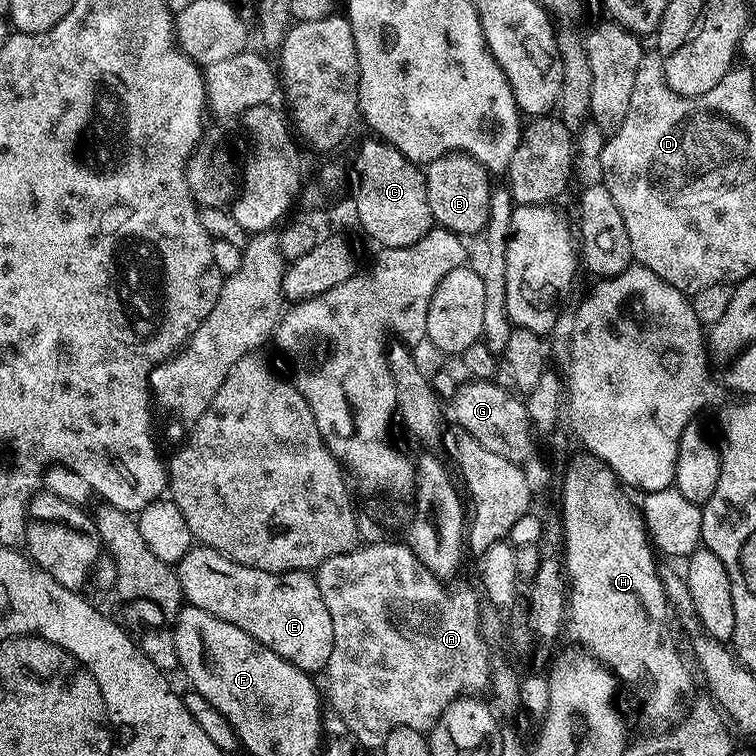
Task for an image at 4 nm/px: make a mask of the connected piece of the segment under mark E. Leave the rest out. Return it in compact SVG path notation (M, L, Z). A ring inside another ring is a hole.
M193 546L175 565L176 577L180 580L183 599L193 608L201 608L214 618L222 618L230 622L230 626L238 626L250 638L262 642L274 654L286 658L294 666L298 666L309 674L323 673L330 662L330 650L334 650L334 622L330 622L330 610L326 610L326 602L322 598L322 590L318 590L318 582L311 571L267 572L251 568L245 564L226 558L218 550L203 546Z

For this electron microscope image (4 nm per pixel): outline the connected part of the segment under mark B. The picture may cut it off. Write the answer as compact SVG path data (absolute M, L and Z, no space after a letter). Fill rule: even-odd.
M448 152L442 158L432 160L426 166L424 173L426 178L426 194L430 198L430 214L433 221L439 227L456 233L461 238L475 237L484 231L488 225L488 212L490 210L490 198L494 191L494 184L491 184L490 173L483 164L469 156L467 152Z

